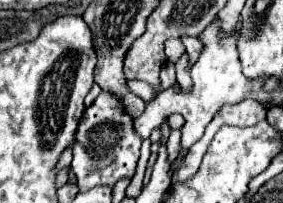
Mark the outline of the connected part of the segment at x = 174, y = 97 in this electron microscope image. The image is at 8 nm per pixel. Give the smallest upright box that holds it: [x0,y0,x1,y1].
[135,17,265,173]

